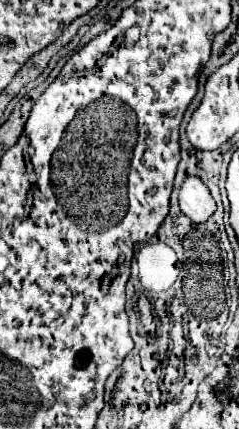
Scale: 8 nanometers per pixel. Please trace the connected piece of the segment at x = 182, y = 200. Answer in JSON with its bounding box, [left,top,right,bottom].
[179,176,215,222]

